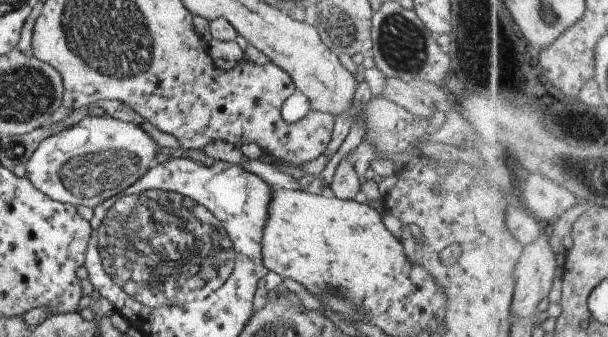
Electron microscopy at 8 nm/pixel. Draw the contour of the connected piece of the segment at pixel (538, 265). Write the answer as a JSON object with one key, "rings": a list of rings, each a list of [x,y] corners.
{"rings":[[[547,230],[534,243],[527,245],[522,261],[518,263],[518,287],[514,294],[516,317],[535,318],[539,312],[538,303],[550,295],[558,271],[550,236]]]}

